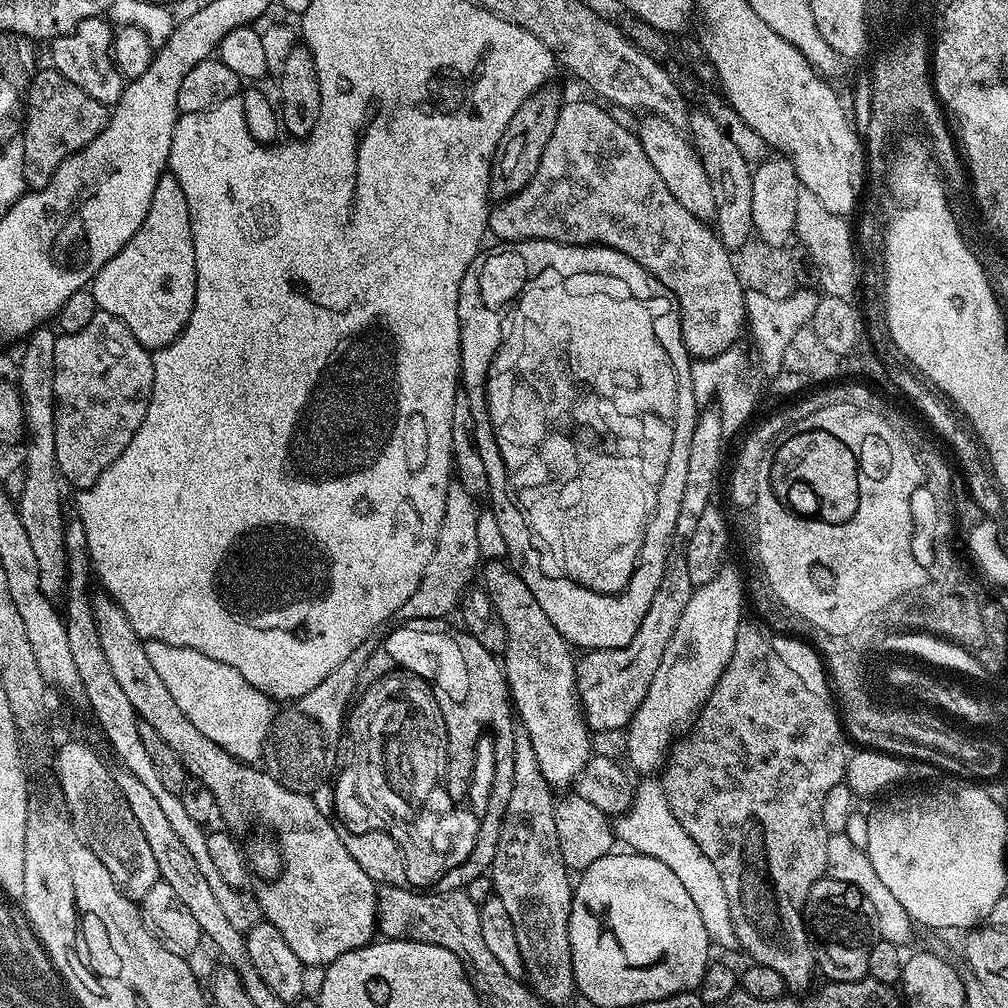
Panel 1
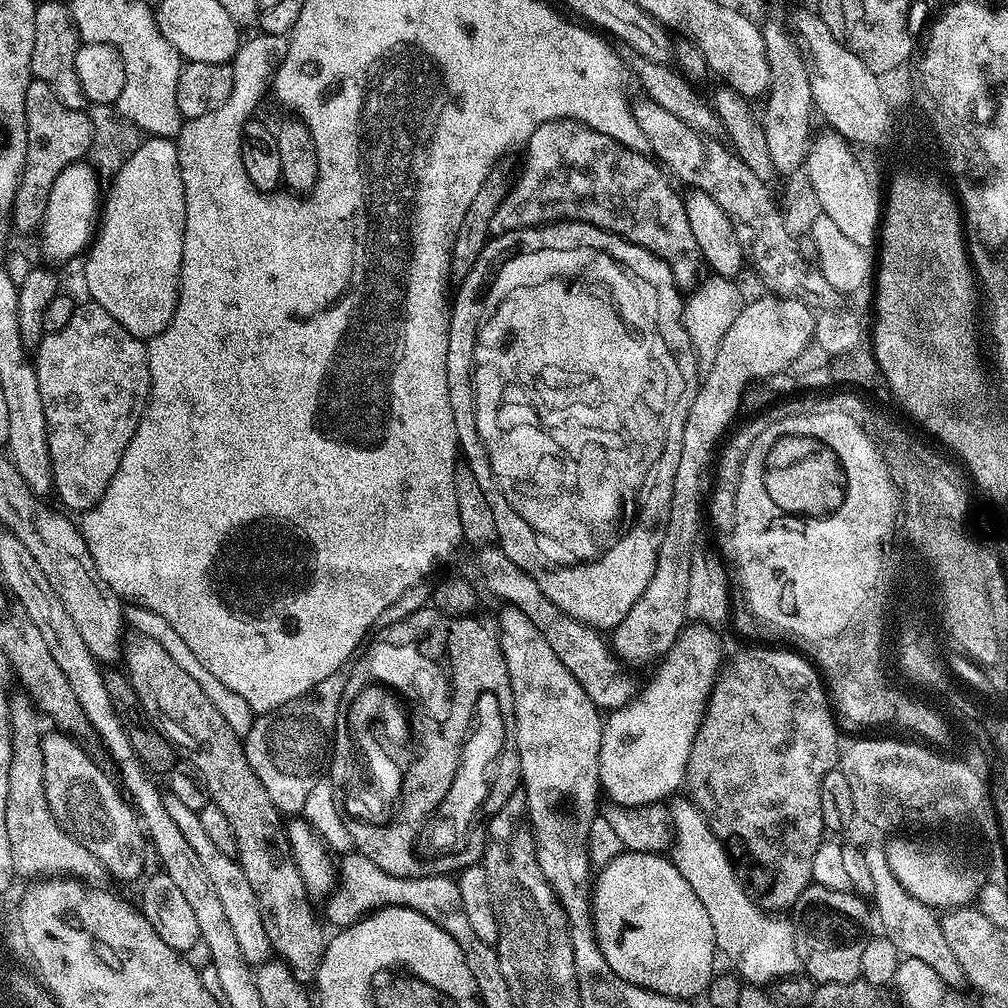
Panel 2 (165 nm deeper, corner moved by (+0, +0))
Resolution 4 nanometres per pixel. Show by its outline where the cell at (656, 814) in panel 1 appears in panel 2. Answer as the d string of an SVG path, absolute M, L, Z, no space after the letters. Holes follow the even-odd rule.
M687 798L671 801L672 830L674 839L670 859L676 869L690 882L690 890L698 894L706 914L710 914L710 926L714 926L717 949L733 964L735 975L752 986L768 986L784 976L795 976L801 971L796 939L787 919L761 912L744 893L740 879L736 877L733 861L727 848L710 830L704 816Z

